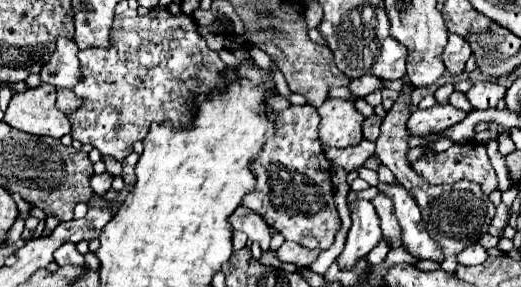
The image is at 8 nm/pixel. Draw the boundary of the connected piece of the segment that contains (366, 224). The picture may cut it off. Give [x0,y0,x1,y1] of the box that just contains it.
[337,200,383,270]

